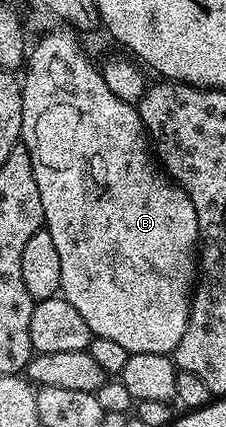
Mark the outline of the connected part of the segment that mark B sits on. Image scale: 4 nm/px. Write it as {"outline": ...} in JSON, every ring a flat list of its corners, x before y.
{"outline":[[61,28,65,30,53,30,50,34,45,34,37,42,37,47,30,49,27,54,27,67,25,78,21,82,21,99,23,100,23,124,21,125,21,142,27,148,27,152,31,156,31,168,35,172,35,184,39,184,39,196,43,200,43,212,45,213,44,229,51,232,51,240,55,240,55,249,59,251,59,268,61,269,61,294,75,308,75,312,79,312,79,316,83,316,83,320,87,320,87,328,90,335,107,336,107,340,116,340,122,348,127,348,129,355,138,354,139,352,155,352,156,354,172,355,174,348,179,344,179,340,183,340,183,332,189,323,189,311,191,309,191,299,195,289,195,259,199,254,199,220,195,216,195,204,191,204,191,200,187,196,187,192,181,189,176,182,170,180,155,165,154,159,151,157,150,147,147,145,147,131,141,122,141,113,137,111,136,105,131,102,119,100,119,96,114,96,107,88,107,83,103,81,100,69,96,65,89,63,89,58,85,55,85,50,81,47,81,42,76,38,78,35,72,29]]}

